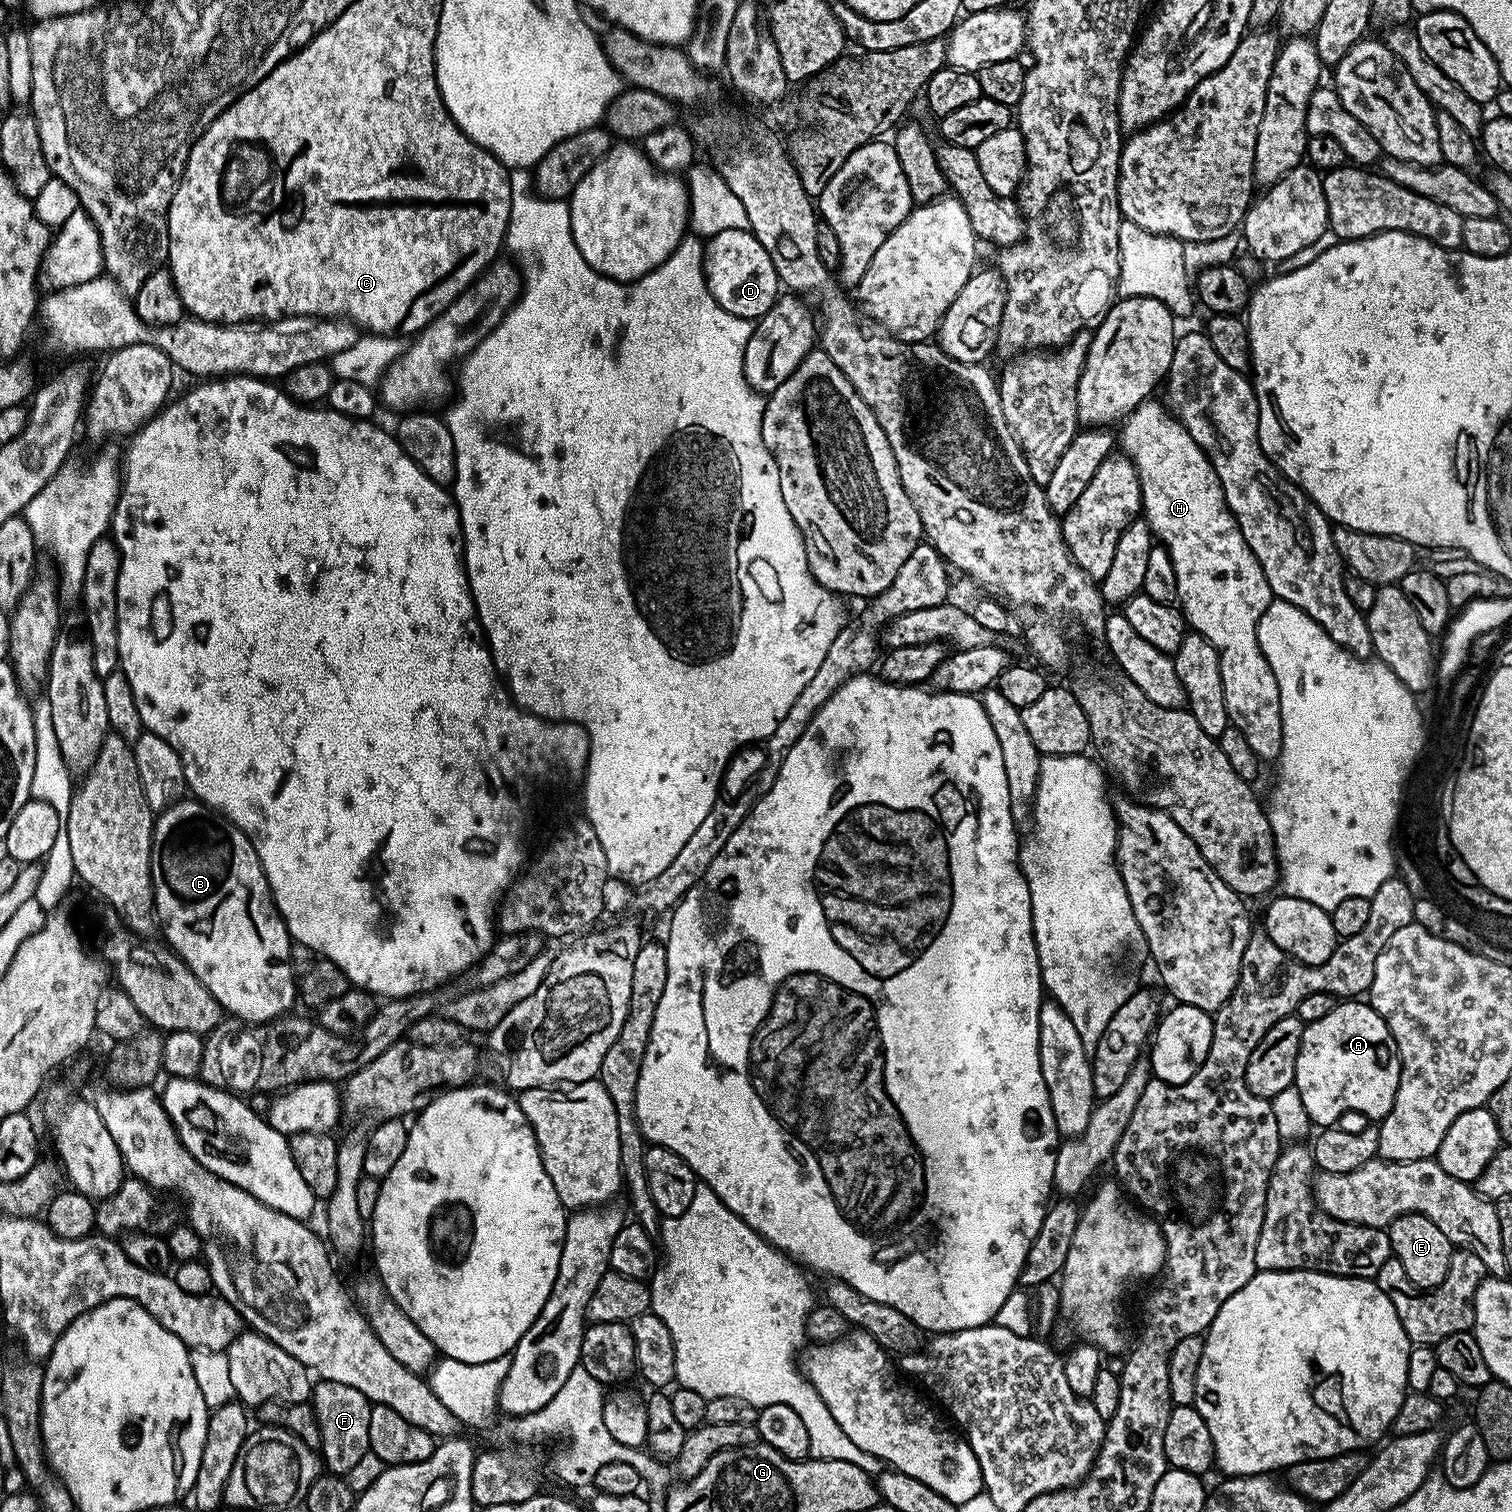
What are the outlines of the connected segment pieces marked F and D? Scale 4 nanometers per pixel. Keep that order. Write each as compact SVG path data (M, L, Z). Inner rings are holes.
M320 1380L313 1387L310 1397L312 1409L316 1411L316 1421L320 1427L320 1448L322 1464L334 1476L345 1477L362 1456L370 1451L370 1410L372 1404L354 1386L342 1386L342 1382ZM324 1452L324 1456L323 1456Z
M749 229L723 230L707 237L704 244L704 277L710 294L714 294L722 310L753 322L764 316L782 295L774 262L770 262L770 254L766 254L762 242L758 242Z

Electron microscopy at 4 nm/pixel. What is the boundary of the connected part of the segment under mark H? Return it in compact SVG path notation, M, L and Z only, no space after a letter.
M1149 398L1128 413L1119 425L1118 444L1124 447L1121 448L1123 455L1136 467L1136 477L1140 480L1142 519L1150 526L1153 537L1170 554L1178 607L1187 627L1206 638L1206 642L1210 642L1220 655L1222 698L1226 698L1229 725L1246 738L1257 760L1272 762L1280 754L1280 695L1274 672L1258 646L1258 622L1262 614L1266 614L1266 606L1270 606L1274 599L1270 582L1266 582L1266 574L1262 574L1262 566L1258 566L1254 550L1250 550L1246 538L1242 538L1242 530L1228 509L1222 482L1218 482L1218 474L1210 458L1200 449L1198 442L1190 438L1184 425L1161 401L1160 404L1156 398Z

